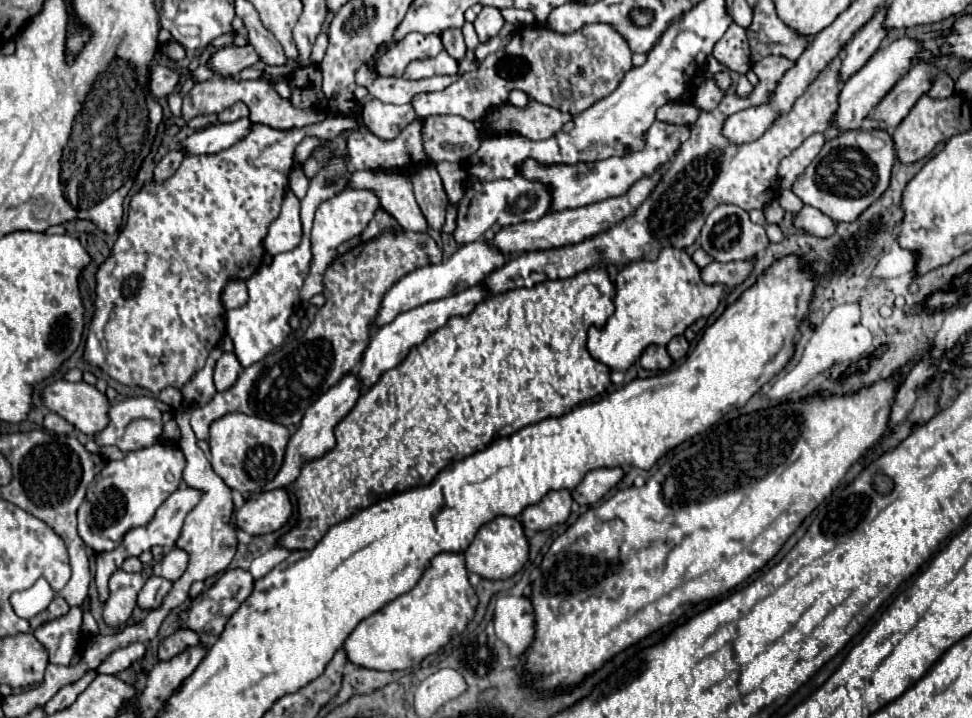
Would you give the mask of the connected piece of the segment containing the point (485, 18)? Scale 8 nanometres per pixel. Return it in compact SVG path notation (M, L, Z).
M484 6L482 12L478 14L478 18L474 20L474 28L478 32L480 42L486 42L492 36L496 36L502 26L504 26L504 18L502 18L500 10L494 6Z

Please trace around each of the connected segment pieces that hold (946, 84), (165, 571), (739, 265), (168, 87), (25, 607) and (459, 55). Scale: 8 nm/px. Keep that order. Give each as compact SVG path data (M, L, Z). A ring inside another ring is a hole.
M946 72L938 74L932 82L932 88L926 92L930 98L948 98L950 94L954 94L954 80Z
M174 546L170 552L166 552L162 556L160 562L154 564L154 574L162 576L162 578L166 578L170 582L174 582L174 580L178 580L184 574L186 566L188 566L188 554L186 554L186 550Z
M746 260L746 262L710 262L706 268L702 268L700 278L704 284L726 284L728 288L734 288L738 284L742 284L750 270L752 270L754 262Z
M150 66L150 82L148 82L148 92L152 98L164 98L168 96L176 84L180 80L180 74L170 70L170 68L162 68L162 66Z
M39 578L38 582L28 588L28 590L22 590L22 592L14 592L10 602L12 602L12 608L14 612L20 616L20 618L32 618L36 614L40 614L42 610L48 608L48 604L60 596L58 592L52 592L52 588L44 578Z
M446 30L442 34L442 44L444 44L444 50L454 58L454 60L464 60L466 56L466 44L464 44L464 38L462 38L462 30Z

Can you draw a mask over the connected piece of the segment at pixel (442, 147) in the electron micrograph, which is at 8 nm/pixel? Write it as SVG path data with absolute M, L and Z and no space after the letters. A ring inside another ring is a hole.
M430 116L422 122L422 142L432 164L466 162L480 146L476 126L462 116Z

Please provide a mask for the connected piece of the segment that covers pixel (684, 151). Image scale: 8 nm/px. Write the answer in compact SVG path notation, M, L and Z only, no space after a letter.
M766 56L754 64L754 74L760 84L754 86L748 98L740 98L736 92L730 92L722 98L722 102L710 110L700 112L698 120L690 126L690 138L680 146L678 154L666 166L666 174L662 182L658 182L654 194L638 208L634 216L624 218L614 228L572 244L564 248L540 250L540 252L524 252L512 256L502 268L494 270L484 284L492 294L502 294L514 288L532 288L544 280L562 280L570 278L578 272L608 266L608 264L628 264L638 260L656 260L660 250L666 246L686 248L692 246L702 230L702 222L706 216L720 204L734 204L742 210L764 208L774 196L778 188L776 170L782 158L790 156L808 136L816 132L826 132L830 126L830 114L838 108L838 90L844 82L838 82L838 58L818 74L818 78L808 86L808 90L794 102L790 114L784 114L762 134L762 138L746 144L746 146L730 146L726 138L722 138L722 122L746 106L758 106L758 102L766 102L766 94L774 90L774 82L782 78L782 74L790 68L790 60L782 56Z

